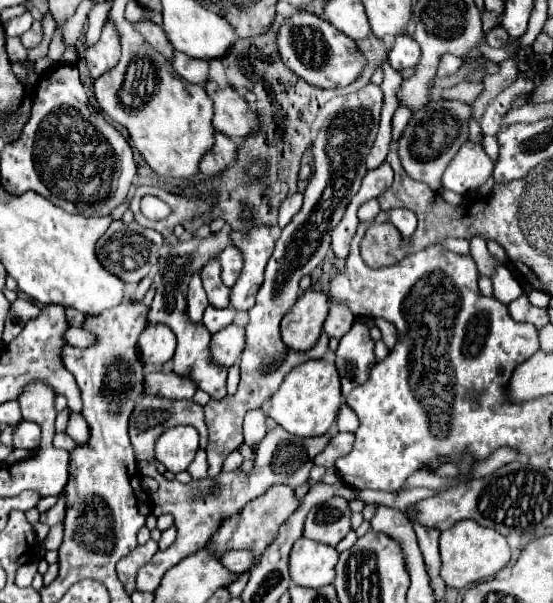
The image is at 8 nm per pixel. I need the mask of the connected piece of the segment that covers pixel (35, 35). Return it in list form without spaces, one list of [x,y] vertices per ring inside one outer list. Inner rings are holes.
[[[33,22],[33,26],[21,36],[21,42],[25,48],[35,48],[43,38],[43,30],[41,30],[41,22]]]

